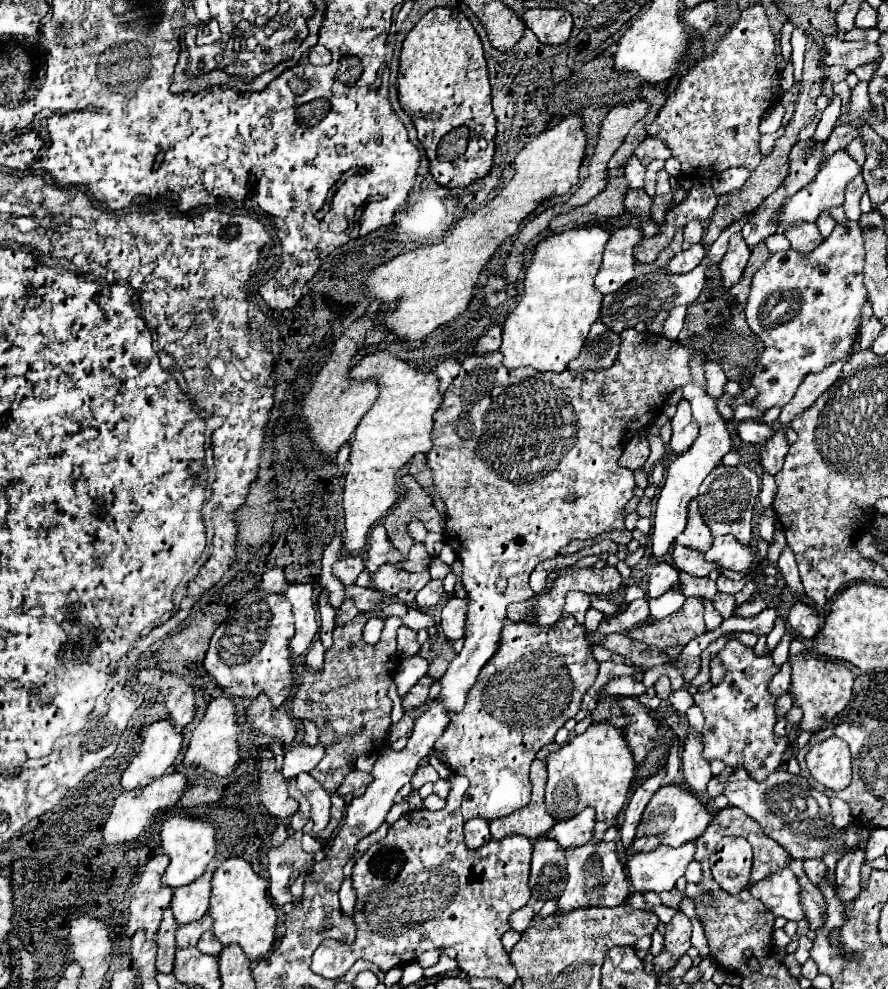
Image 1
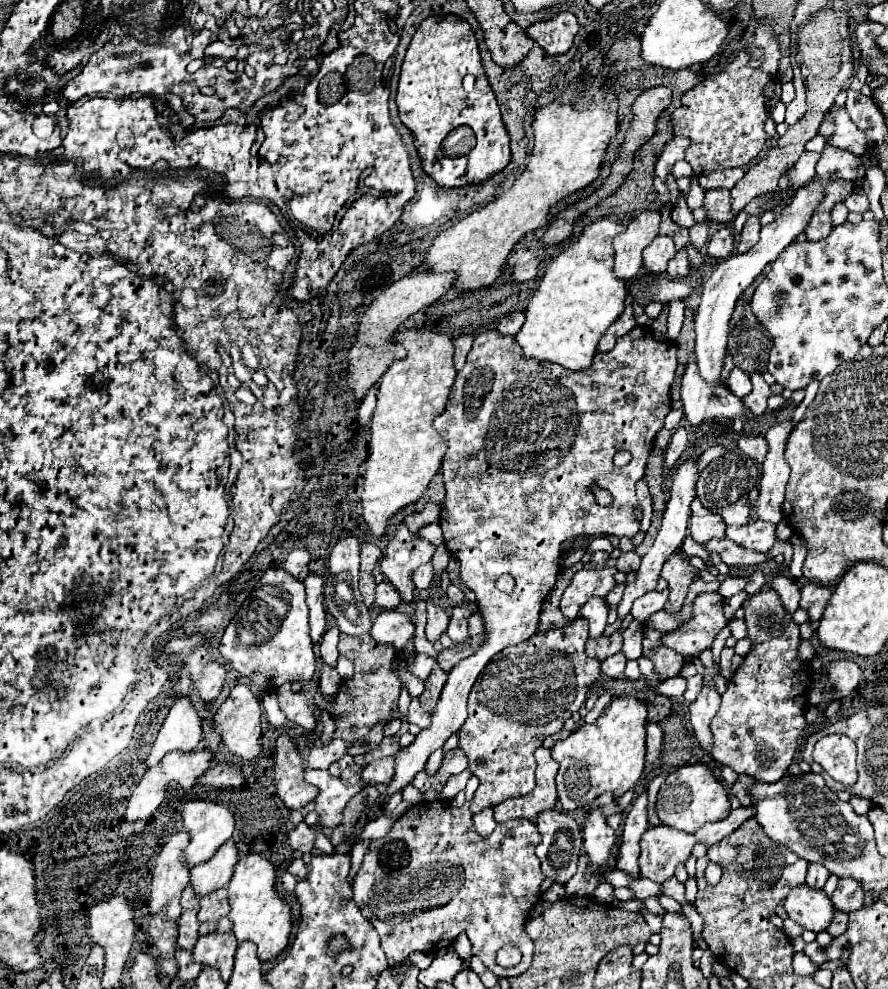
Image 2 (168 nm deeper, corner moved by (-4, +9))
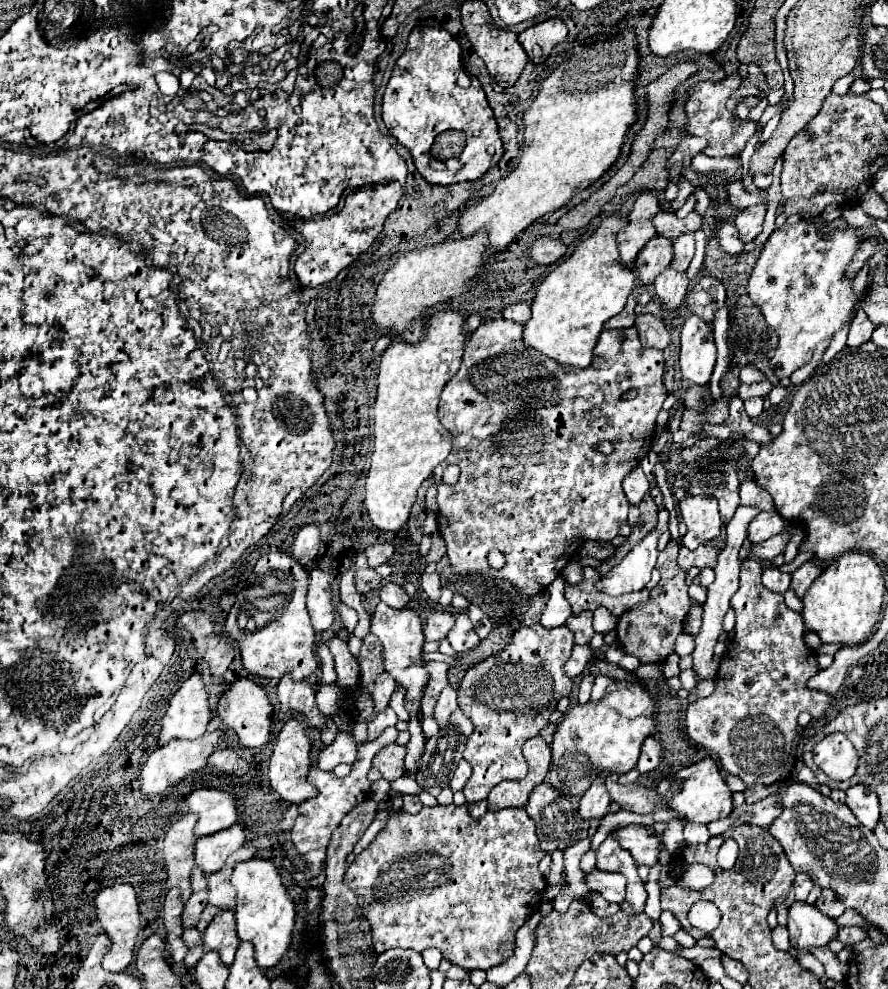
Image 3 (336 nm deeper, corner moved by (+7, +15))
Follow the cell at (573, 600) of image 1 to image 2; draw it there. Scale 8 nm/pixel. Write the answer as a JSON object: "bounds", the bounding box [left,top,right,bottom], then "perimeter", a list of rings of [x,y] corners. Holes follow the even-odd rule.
{"bounds":[580,597,608,639],"perimeter":[[[592,597],[590,603],[586,603],[580,609],[580,615],[590,623],[590,637],[596,639],[596,637],[600,637],[604,633],[604,629],[606,629],[606,615],[608,615],[604,599]]]}

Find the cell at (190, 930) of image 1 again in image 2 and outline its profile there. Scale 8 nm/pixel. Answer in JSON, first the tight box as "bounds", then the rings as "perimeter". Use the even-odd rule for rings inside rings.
{"bounds":[198,887,230,923],"perimeter":[[[222,887],[218,891],[212,891],[210,895],[200,899],[200,913],[198,919],[200,923],[206,921],[218,921],[222,917],[226,917],[230,911],[230,903],[228,903],[228,887]]]}

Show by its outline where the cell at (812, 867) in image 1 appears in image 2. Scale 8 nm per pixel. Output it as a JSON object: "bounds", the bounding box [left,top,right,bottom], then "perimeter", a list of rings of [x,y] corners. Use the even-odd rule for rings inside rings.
{"bounds":[806,863,830,889],"perimeter":[[[810,863],[808,865],[808,877],[806,877],[806,885],[814,887],[814,889],[822,889],[828,881],[830,873],[826,871],[826,867],[822,867],[822,863]]]}

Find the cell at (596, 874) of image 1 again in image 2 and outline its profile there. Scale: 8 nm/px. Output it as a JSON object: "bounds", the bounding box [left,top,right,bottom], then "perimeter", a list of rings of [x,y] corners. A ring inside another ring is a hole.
{"bounds":[584,809,616,867],"perimeter":[[[602,809],[590,811],[584,825],[584,849],[590,861],[598,867],[606,867],[614,845],[616,845],[616,835],[608,827]]]}

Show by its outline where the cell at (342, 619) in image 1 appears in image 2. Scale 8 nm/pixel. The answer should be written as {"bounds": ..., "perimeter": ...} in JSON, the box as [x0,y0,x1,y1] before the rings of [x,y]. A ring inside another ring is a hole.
{"bounds":[360,573,376,607],"perimeter":[[[360,573],[360,591],[364,597],[364,605],[370,607],[374,603],[374,591],[376,591],[376,581],[372,573]]]}

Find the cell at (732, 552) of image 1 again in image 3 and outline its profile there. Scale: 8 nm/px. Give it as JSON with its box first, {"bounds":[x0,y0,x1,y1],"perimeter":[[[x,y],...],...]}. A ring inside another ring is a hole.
{"bounds":[747,511,787,543],"perimeter":[[[763,511],[749,523],[747,537],[751,543],[763,543],[765,539],[779,535],[785,529],[785,525],[787,525],[787,521],[783,521],[783,517],[779,517],[779,513]]]}

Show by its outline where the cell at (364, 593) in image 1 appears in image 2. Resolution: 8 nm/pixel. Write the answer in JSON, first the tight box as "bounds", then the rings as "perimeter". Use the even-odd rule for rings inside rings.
{"bounds":[376,583,402,609],"perimeter":[[[380,583],[376,587],[376,605],[384,607],[384,609],[396,609],[402,603],[402,597],[398,595],[396,587],[392,583]]]}

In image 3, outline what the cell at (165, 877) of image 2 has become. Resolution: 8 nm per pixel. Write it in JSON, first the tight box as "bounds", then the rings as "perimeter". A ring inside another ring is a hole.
{"bounds":[163,815,195,901],"perimeter":[[[183,815],[179,817],[167,831],[165,841],[163,841],[163,853],[165,853],[165,887],[173,889],[177,887],[179,899],[187,901],[191,895],[191,887],[187,883],[181,883],[181,877],[189,877],[193,869],[193,835],[195,827],[195,815]]]}

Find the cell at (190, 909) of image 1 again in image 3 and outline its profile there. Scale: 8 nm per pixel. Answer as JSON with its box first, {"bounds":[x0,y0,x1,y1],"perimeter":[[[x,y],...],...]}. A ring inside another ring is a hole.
{"bounds":[195,825,245,873],"perimeter":[[[231,825],[209,837],[199,837],[195,841],[195,865],[203,869],[203,873],[217,873],[227,857],[237,851],[245,843],[245,833],[241,825]]]}

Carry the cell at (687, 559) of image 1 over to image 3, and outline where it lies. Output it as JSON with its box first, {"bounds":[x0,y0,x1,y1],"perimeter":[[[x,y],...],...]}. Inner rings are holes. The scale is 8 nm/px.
{"bounds":[751,533,789,561],"perimeter":[[[779,533],[779,535],[775,535],[775,537],[771,537],[771,539],[763,541],[763,543],[753,543],[751,545],[751,555],[755,555],[757,559],[769,561],[775,555],[779,555],[779,553],[785,551],[787,541],[789,541],[789,535],[787,533]]]}

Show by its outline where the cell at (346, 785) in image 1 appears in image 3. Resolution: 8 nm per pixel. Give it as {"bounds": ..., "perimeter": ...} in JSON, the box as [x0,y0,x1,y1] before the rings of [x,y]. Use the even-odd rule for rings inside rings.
{"bounds":[373,743,405,781],"perimeter":[[[391,743],[387,745],[385,749],[381,749],[375,759],[373,759],[373,767],[381,771],[383,779],[387,781],[395,781],[403,775],[403,753],[405,753],[405,747],[397,745],[397,743]]]}

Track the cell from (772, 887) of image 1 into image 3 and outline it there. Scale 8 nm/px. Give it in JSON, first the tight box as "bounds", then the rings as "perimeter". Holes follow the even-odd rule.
{"bounds":[787,901,835,951],"perimeter":[[[795,901],[789,907],[787,929],[791,935],[791,943],[799,949],[809,951],[811,947],[827,945],[835,937],[835,921],[821,913],[817,905],[809,905],[803,901]]]}

